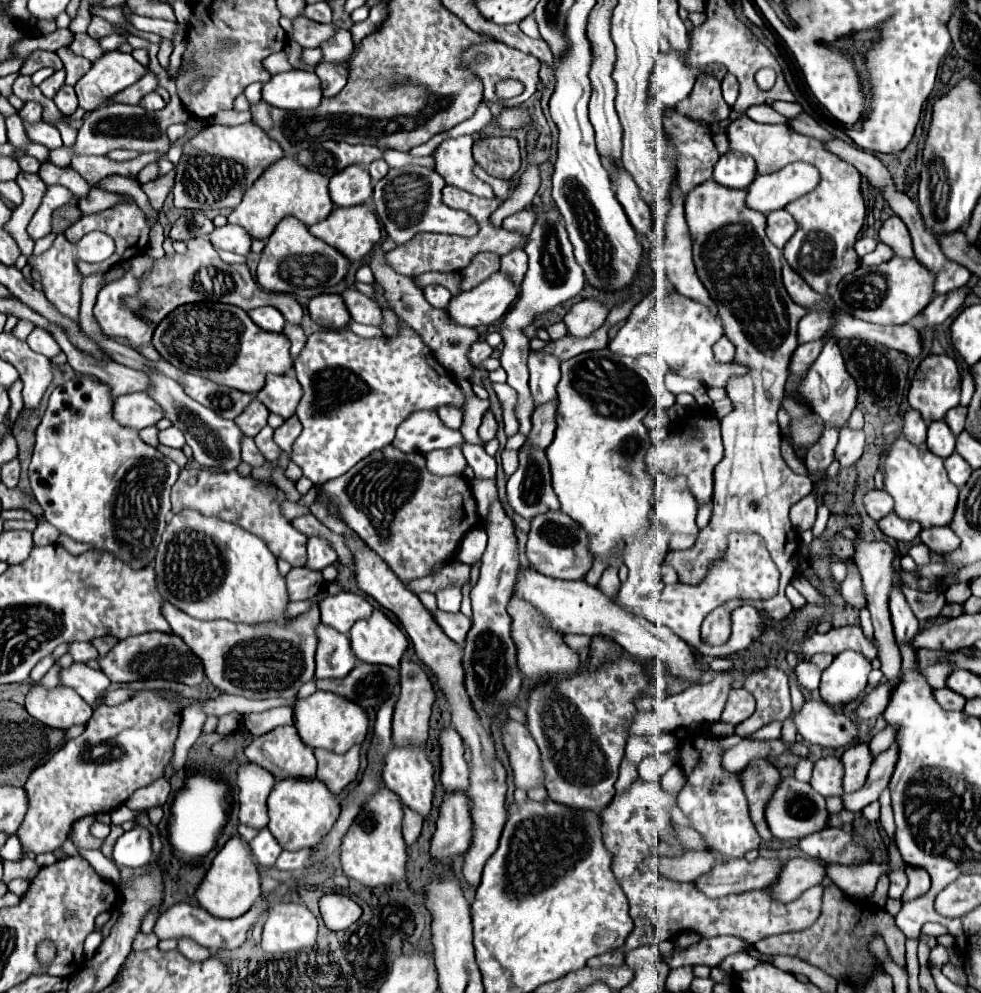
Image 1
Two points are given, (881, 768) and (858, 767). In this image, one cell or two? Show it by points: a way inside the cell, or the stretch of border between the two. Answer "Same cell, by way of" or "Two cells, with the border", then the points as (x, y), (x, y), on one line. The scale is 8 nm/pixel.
Two cells, with the border (845, 792), (849, 794), (855, 793), (856, 791), (858, 791), (858, 789), (861, 789), (865, 785), (868, 773), (870, 772), (873, 763), (873, 758)

